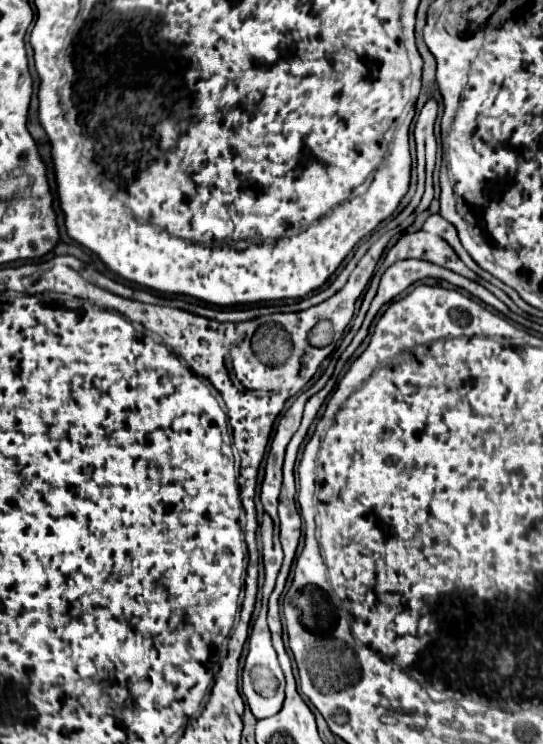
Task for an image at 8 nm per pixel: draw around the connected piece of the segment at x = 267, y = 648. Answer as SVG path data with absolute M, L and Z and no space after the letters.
M264 610L258 618L258 622L252 626L252 634L250 634L250 642L248 642L248 656L246 656L246 664L242 670L242 692L246 696L246 704L250 706L252 714L260 720L260 718L268 718L274 716L284 702L284 674L280 670L278 658L276 658L276 650L270 642L270 630L264 624Z

